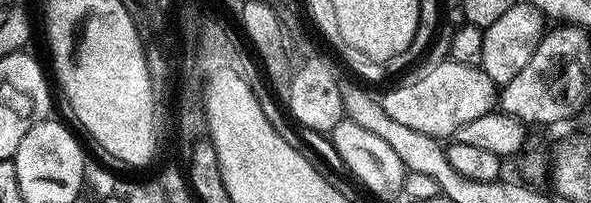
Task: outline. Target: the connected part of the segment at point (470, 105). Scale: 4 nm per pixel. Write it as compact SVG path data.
M451 59L440 63L422 78L408 79L405 85L386 90L384 97L379 98L382 110L395 122L422 131L422 135L433 139L451 138L466 123L491 112L497 101L497 86L492 84L483 69Z

